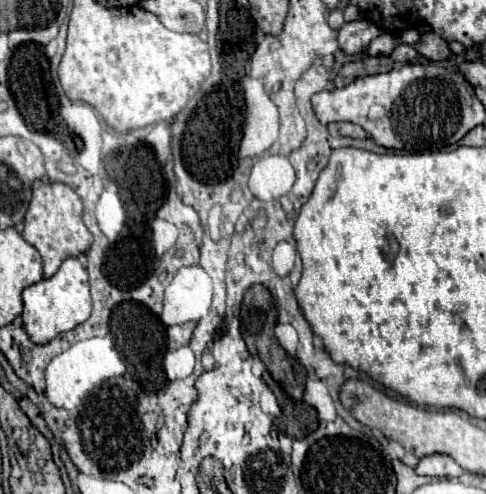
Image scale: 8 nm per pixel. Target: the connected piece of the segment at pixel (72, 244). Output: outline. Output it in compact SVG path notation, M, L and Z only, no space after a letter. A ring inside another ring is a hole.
M33 182L33 198L23 220L23 238L33 244L43 258L45 278L53 276L67 256L79 256L89 250L93 236L81 220L83 204L73 188L61 182Z

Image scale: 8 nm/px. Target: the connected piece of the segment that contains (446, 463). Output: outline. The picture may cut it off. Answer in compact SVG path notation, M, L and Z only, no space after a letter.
M431 454L419 458L415 472L421 476L435 476L435 478L457 478L465 470L447 454Z

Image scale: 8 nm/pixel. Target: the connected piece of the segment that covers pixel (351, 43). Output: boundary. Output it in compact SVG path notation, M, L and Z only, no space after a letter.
M355 20L355 22L345 22L339 32L339 48L345 54L359 54L367 48L367 44L381 34L381 28L369 20Z

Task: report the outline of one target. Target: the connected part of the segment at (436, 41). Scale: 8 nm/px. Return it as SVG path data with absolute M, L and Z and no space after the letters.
M435 32L421 34L421 38L415 42L415 50L419 54L423 54L425 58L435 60L435 62L445 60L451 54L449 48L447 48L447 44L445 44L445 40L439 38L439 34L435 34Z

